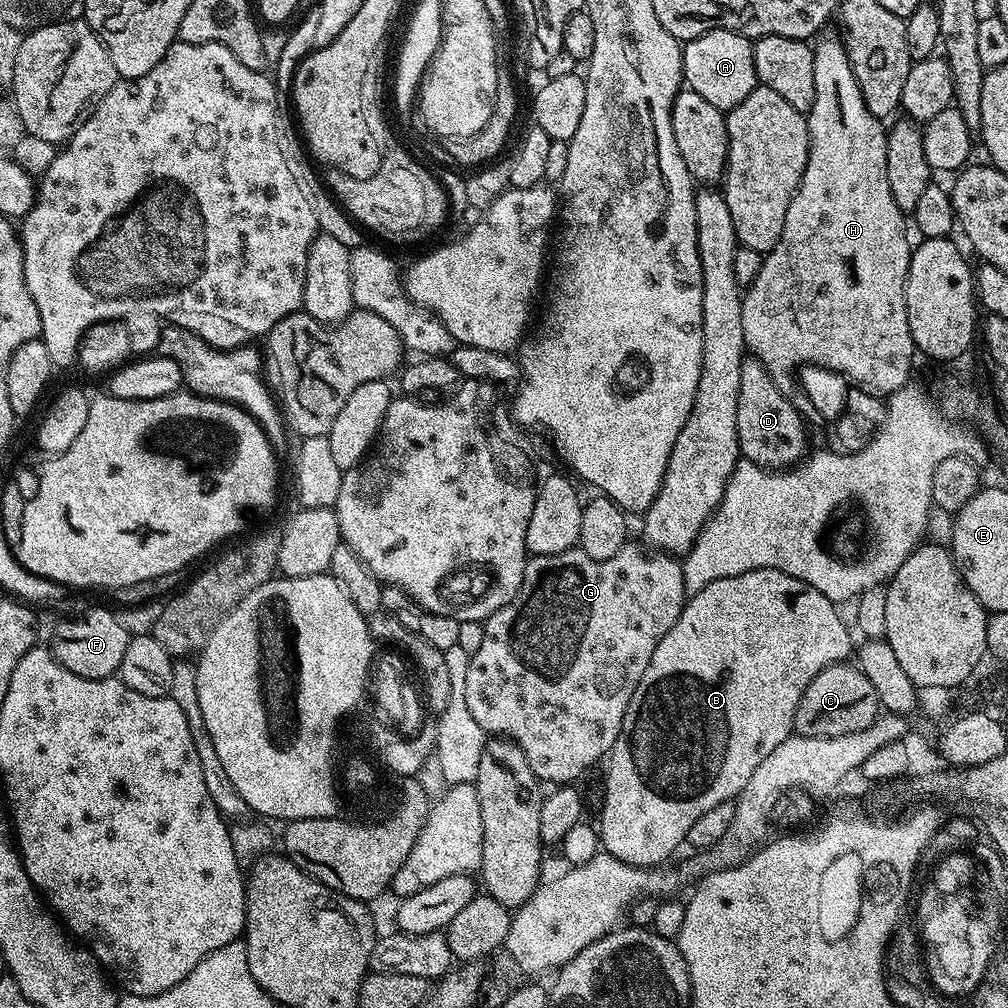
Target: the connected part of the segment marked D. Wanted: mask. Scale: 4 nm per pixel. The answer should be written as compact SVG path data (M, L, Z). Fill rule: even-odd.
M755 358L744 359L738 385L738 446L743 459L765 470L787 470L801 463L809 451L804 420L776 384L777 377L768 373L764 363Z

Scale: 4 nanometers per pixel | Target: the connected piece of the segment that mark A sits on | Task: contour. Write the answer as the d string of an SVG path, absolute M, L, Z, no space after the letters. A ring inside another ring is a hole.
M721 28L703 32L698 38L683 45L683 83L692 88L694 94L702 94L706 102L711 102L713 106L718 106L722 110L738 106L738 102L742 102L746 94L758 87L752 46L753 41L737 32Z

